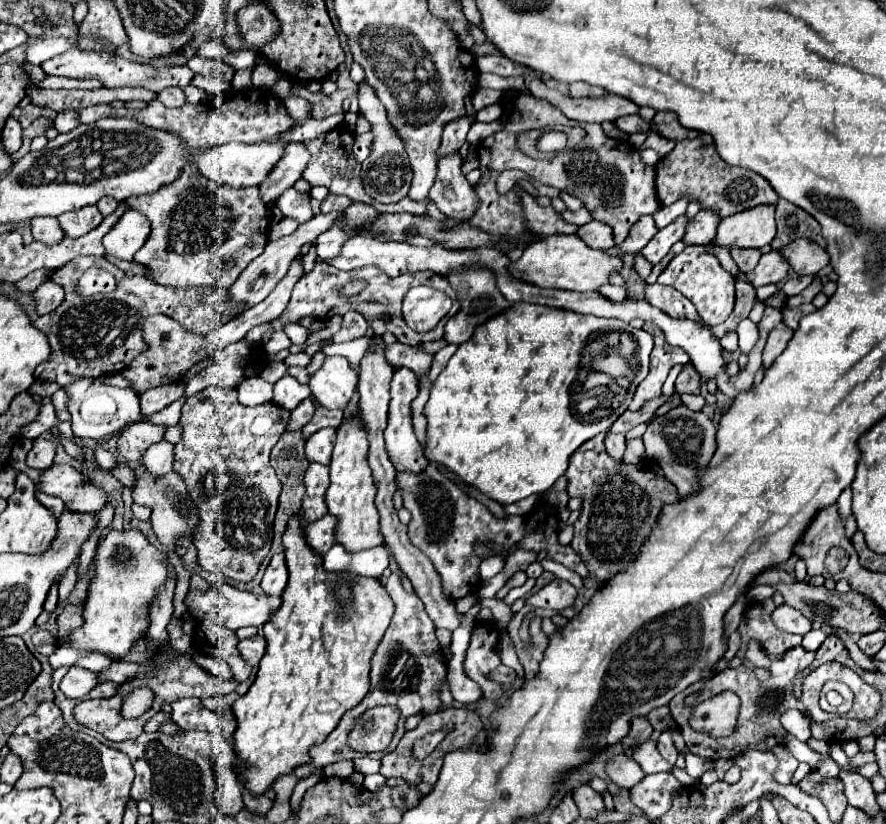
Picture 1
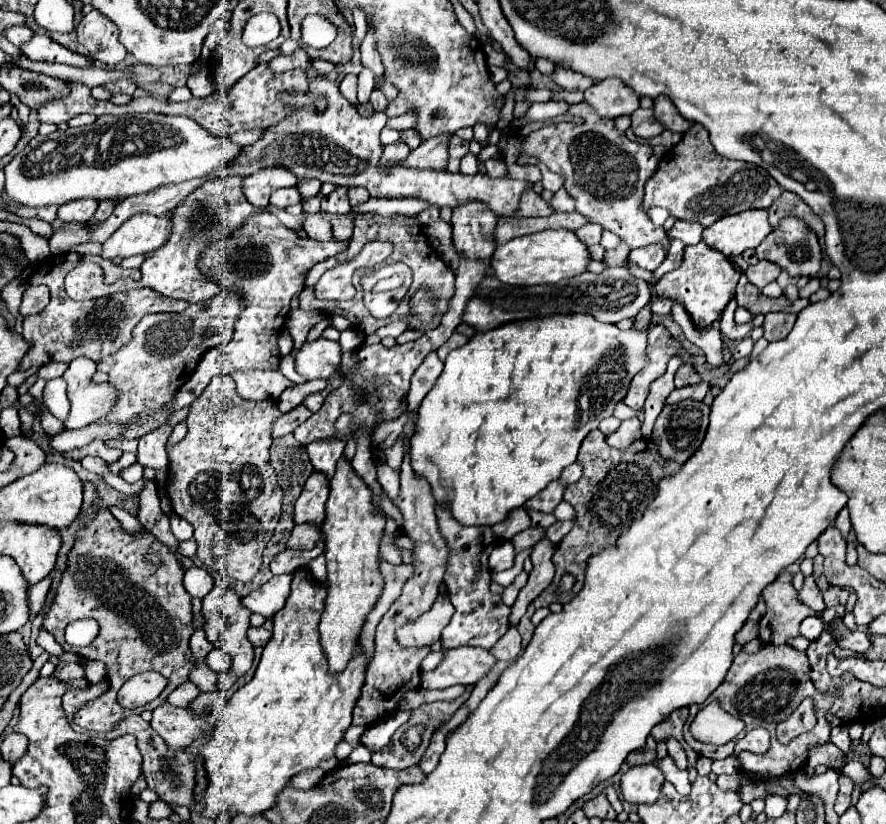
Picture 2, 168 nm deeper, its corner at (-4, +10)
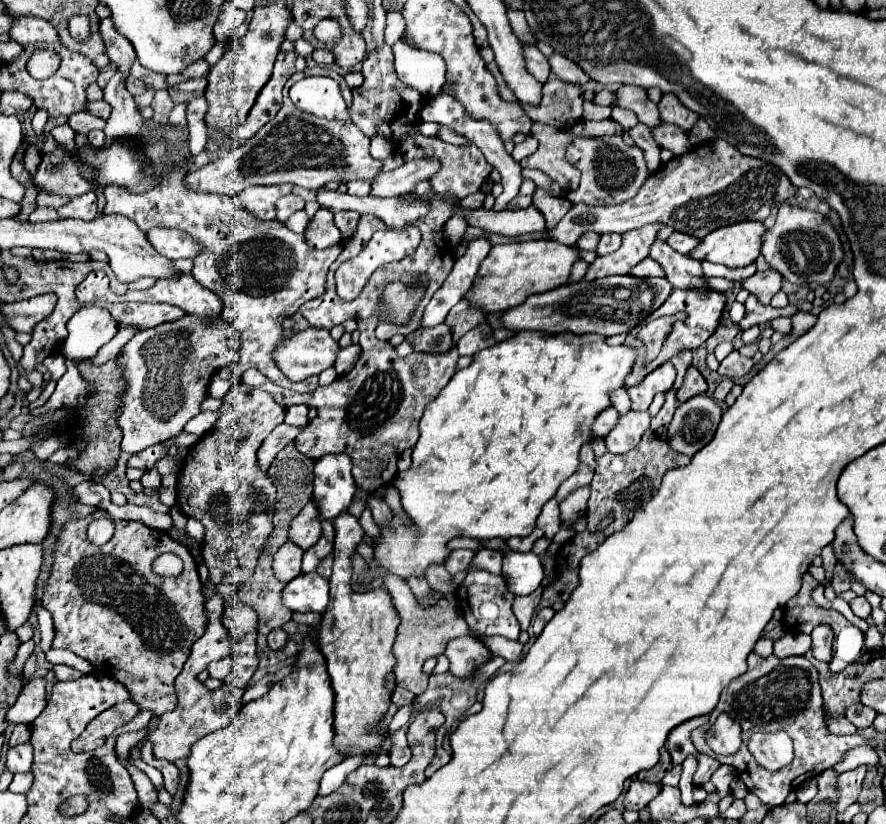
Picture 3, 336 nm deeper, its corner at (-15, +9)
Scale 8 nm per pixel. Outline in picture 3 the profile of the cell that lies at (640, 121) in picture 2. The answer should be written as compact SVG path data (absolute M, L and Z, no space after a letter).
M662 123L660 127L656 127L652 131L656 143L668 151L672 151L676 157L682 157L684 153L688 153L692 147L690 147L690 141L688 141L688 135L676 127L676 125L668 125L668 123Z

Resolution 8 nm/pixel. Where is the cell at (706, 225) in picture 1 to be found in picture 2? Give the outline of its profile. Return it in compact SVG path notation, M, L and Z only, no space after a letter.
M677 220L675 226L667 232L671 238L679 238L683 244L697 244L701 242L701 232L703 232L703 224L697 222L687 222L687 220Z

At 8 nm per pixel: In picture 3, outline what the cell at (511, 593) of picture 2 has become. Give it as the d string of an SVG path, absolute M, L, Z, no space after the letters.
M538 587L538 589L536 589L532 595L528 595L528 597L516 597L516 599L514 599L514 607L512 607L512 609L514 609L514 615L516 615L522 631L528 629L530 619L532 619L534 611L536 611L536 607L538 607L538 603L540 603L540 595L542 595L542 587Z

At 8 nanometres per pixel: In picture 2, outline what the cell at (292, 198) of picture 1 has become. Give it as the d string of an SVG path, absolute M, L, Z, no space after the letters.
M281 188L281 190L273 192L271 202L273 202L277 208L287 208L287 206L291 206L291 204L301 202L301 196L299 196L297 188Z

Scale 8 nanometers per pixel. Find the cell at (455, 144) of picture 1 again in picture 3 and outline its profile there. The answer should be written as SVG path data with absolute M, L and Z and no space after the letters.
M418 159L408 161L402 167L376 175L376 181L372 181L370 195L372 197L398 197L404 193L412 193L414 185L418 181L428 181L432 173L438 169L438 161L434 159Z

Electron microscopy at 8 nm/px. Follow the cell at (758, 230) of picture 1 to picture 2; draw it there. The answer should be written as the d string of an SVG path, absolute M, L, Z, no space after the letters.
M763 208L725 216L725 220L717 220L703 230L703 242L729 258L739 256L743 250L757 248L773 232L767 216L769 212Z

